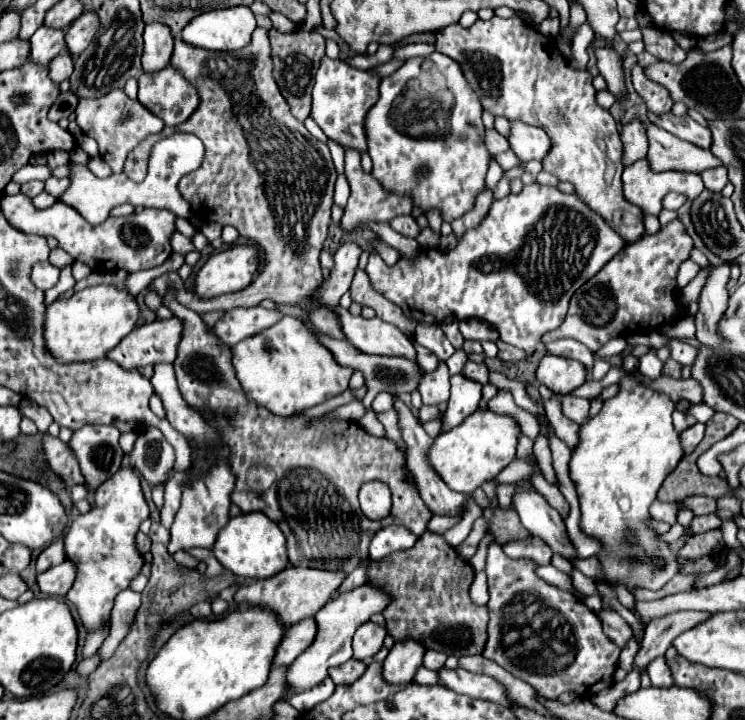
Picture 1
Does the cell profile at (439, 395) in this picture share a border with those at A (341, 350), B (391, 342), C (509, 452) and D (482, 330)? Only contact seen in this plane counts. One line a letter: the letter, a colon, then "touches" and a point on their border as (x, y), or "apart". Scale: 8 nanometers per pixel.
A: touches (419, 381)
B: apart
C: apart
D: apart

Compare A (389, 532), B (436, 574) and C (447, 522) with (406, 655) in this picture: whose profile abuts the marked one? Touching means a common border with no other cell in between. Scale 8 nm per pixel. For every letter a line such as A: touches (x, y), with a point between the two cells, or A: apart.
A: apart
B: touches (413, 639)
C: apart

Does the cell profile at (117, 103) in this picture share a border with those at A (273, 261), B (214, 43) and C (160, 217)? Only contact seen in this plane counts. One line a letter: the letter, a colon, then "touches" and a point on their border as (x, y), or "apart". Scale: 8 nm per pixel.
A: touches (138, 145)
B: apart
C: apart

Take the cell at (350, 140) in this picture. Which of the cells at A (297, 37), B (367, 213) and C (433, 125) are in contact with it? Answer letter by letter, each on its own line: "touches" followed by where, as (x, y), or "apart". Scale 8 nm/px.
A: touches (314, 83)
B: touches (353, 148)
C: touches (367, 112)

